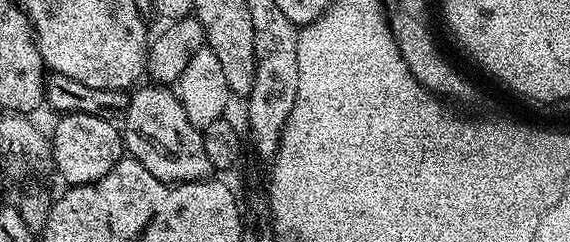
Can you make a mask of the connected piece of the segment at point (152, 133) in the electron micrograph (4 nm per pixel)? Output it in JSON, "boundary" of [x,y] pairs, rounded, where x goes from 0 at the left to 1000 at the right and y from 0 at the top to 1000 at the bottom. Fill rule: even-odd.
{"boundary":[[[293,351],[251,355],[228,380],[223,467],[212,492],[221,636],[254,682],[284,756],[346,756],[365,736],[374,694],[360,632],[354,537],[332,500],[312,388]]]}

